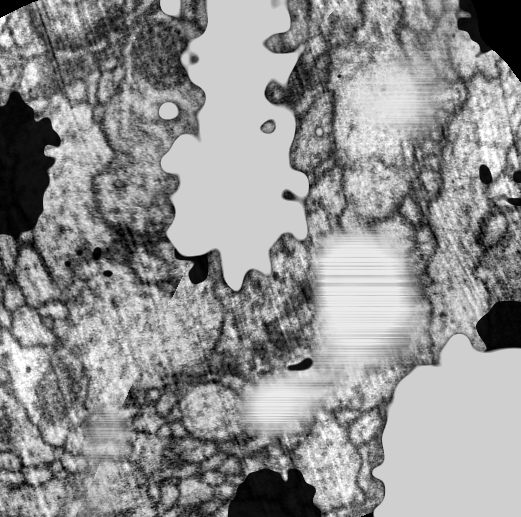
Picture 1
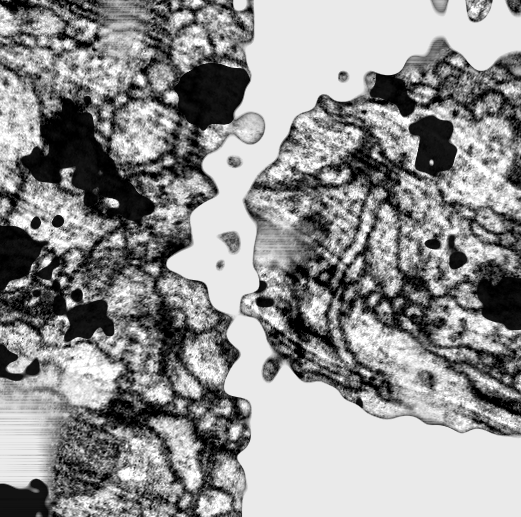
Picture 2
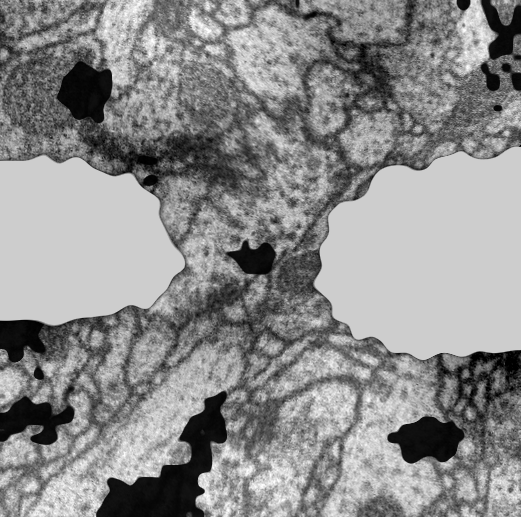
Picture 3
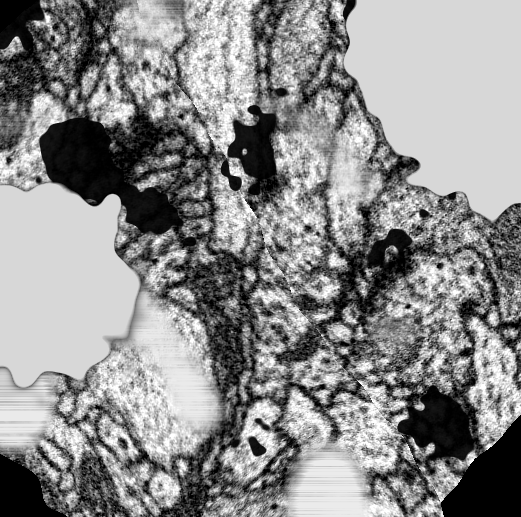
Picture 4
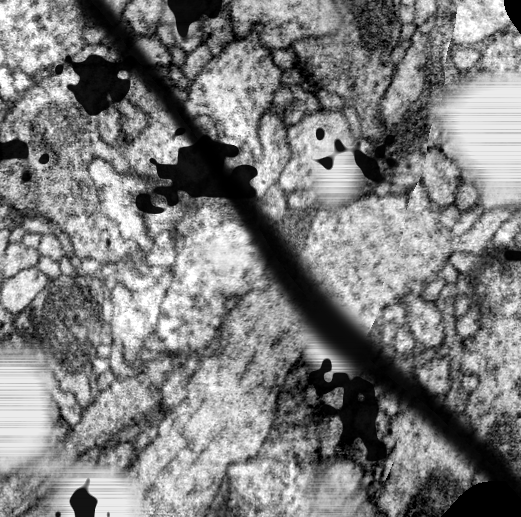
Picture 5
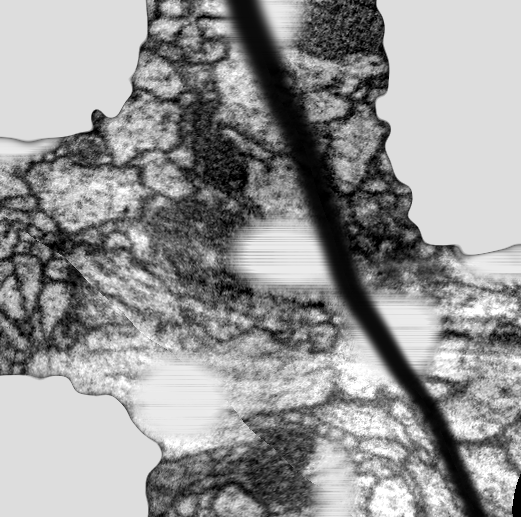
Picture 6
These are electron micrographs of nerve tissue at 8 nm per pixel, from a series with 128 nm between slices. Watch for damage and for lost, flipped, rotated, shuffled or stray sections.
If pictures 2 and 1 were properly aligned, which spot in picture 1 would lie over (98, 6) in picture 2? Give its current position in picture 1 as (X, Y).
(115, 497)

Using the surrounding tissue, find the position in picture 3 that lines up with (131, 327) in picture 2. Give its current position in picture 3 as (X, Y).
(158, 119)

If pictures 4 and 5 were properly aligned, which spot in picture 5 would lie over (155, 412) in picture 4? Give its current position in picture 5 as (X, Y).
(379, 241)

